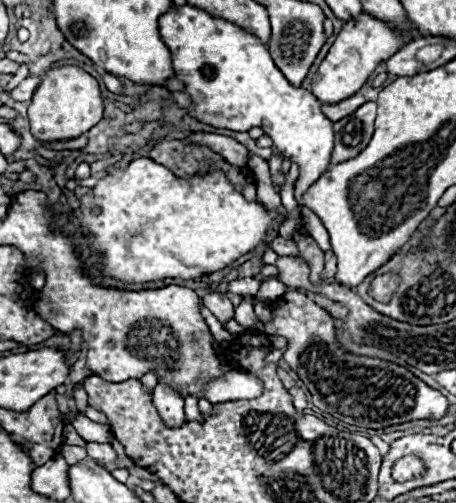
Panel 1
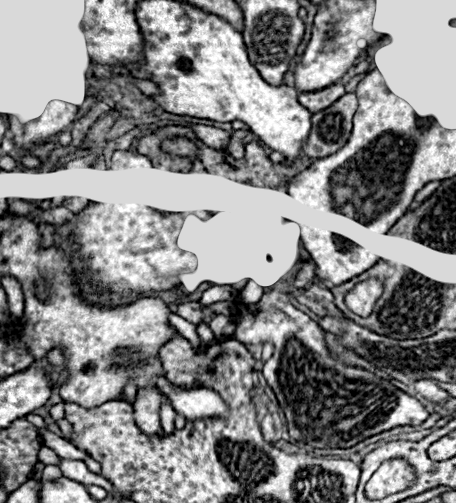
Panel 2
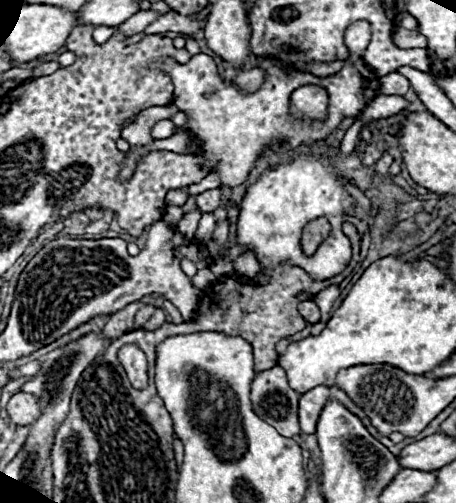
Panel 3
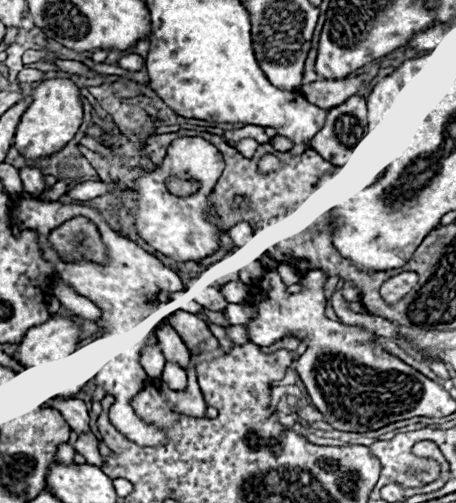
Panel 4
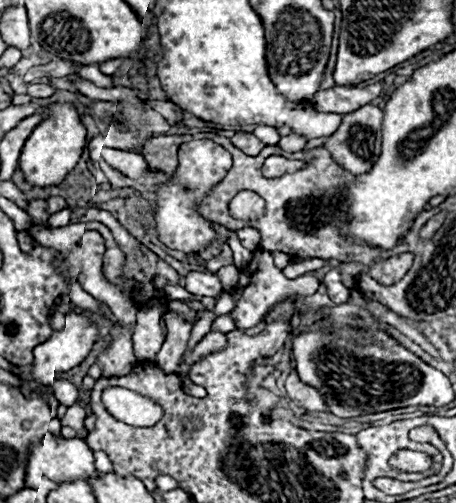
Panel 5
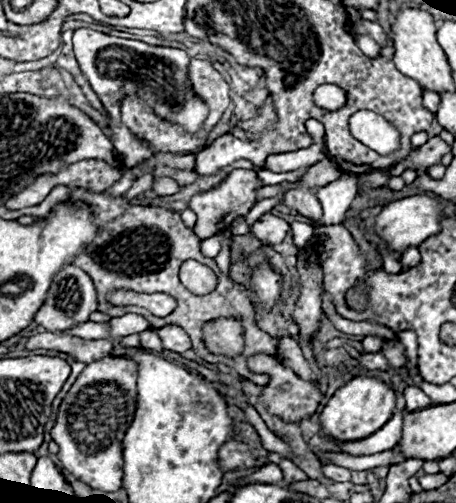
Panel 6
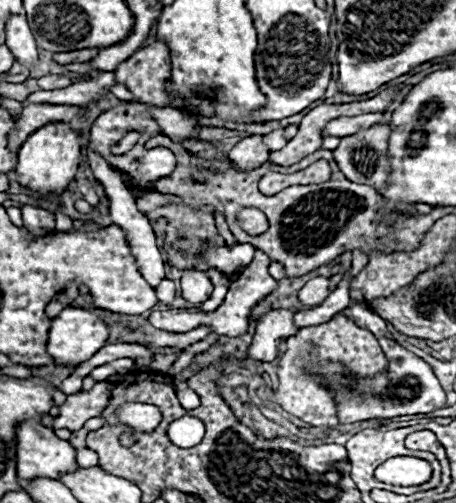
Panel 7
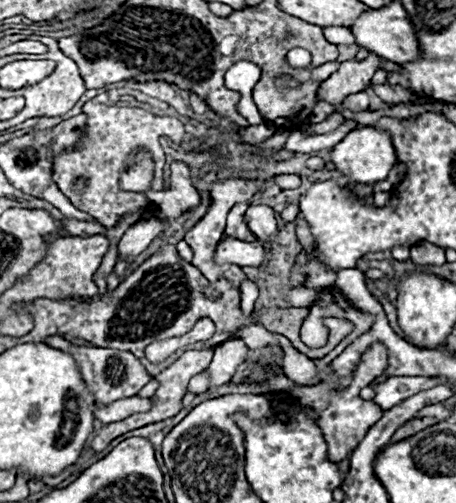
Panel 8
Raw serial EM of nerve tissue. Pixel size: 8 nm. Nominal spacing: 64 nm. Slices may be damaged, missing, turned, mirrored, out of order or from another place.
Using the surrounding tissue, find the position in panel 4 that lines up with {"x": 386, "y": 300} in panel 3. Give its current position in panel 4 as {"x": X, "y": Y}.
{"x": 201, "y": 82}

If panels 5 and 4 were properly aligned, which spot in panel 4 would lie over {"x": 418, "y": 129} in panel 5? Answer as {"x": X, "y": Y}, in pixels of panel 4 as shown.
{"x": 428, "y": 151}

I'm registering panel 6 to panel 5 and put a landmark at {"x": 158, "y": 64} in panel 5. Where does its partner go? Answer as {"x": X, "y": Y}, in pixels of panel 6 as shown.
{"x": 232, "y": 446}

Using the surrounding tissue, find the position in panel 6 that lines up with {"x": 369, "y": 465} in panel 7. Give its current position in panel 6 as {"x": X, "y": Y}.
{"x": 171, "y": 2}

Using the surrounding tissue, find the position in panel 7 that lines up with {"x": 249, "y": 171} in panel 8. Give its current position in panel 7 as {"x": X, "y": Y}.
{"x": 196, "y": 336}

